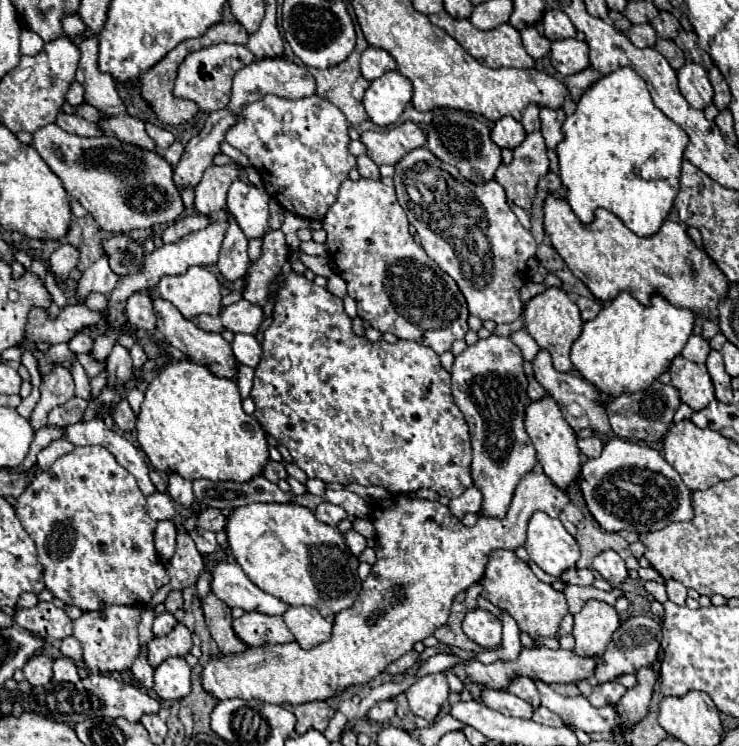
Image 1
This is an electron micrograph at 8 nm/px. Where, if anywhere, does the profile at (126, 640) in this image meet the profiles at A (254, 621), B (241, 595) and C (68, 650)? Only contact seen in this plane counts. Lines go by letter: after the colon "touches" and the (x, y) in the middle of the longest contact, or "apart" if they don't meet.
A: apart
B: apart
C: touches (81, 646)

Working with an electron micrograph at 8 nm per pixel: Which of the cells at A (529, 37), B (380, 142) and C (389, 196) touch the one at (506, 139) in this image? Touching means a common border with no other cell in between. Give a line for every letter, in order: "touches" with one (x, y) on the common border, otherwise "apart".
A: apart
B: apart
C: apart

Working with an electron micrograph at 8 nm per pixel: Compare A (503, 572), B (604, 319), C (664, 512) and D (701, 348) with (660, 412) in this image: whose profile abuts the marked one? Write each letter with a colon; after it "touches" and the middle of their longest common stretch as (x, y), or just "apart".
A: apart
B: touches (634, 391)
C: touches (631, 440)
D: apart

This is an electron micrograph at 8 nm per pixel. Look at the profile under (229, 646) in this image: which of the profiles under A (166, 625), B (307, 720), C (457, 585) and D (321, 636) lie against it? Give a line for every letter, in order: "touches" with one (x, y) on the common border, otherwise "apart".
A: apart
B: apart
C: touches (234, 653)
D: apart

